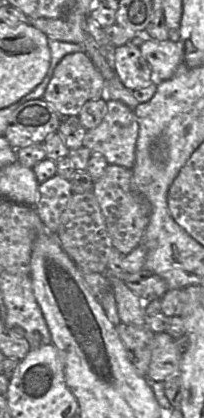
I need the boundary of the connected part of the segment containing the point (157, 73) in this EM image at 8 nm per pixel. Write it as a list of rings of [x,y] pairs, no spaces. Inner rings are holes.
[[[149,39],[139,49],[151,66],[156,81],[170,79],[177,67],[184,63],[184,47],[180,41]]]

